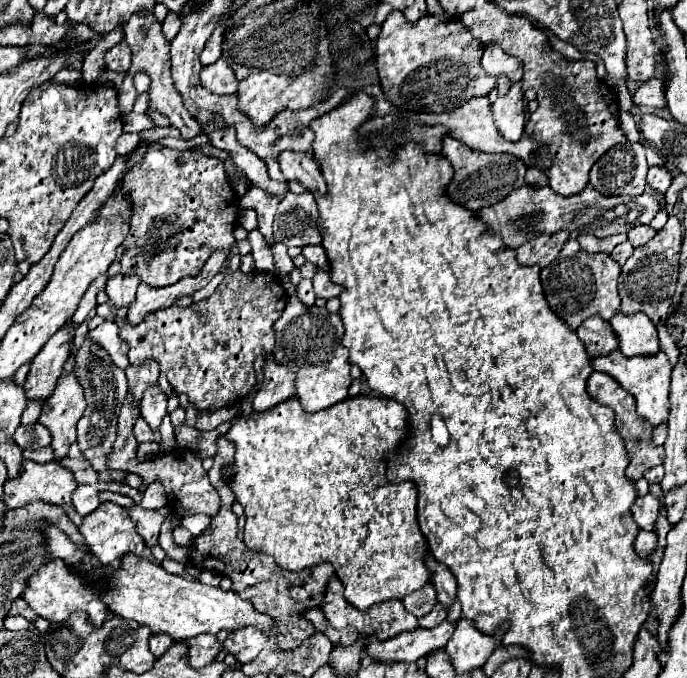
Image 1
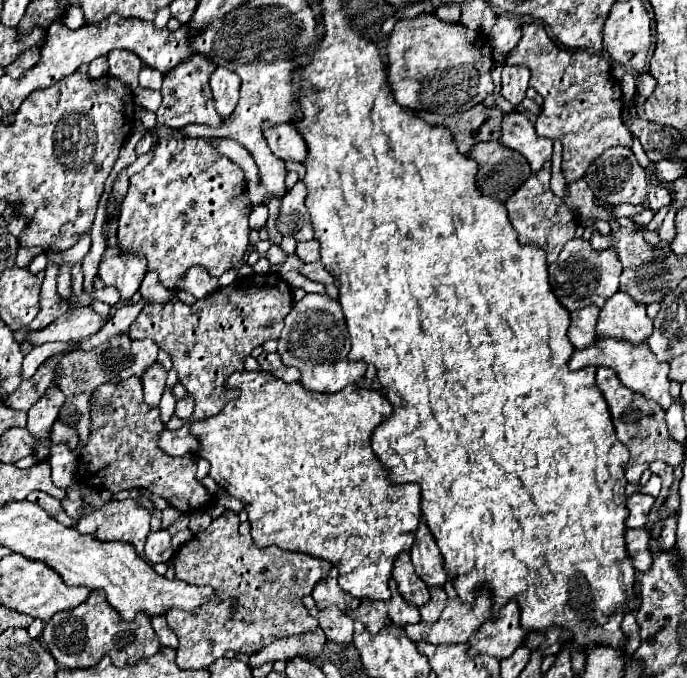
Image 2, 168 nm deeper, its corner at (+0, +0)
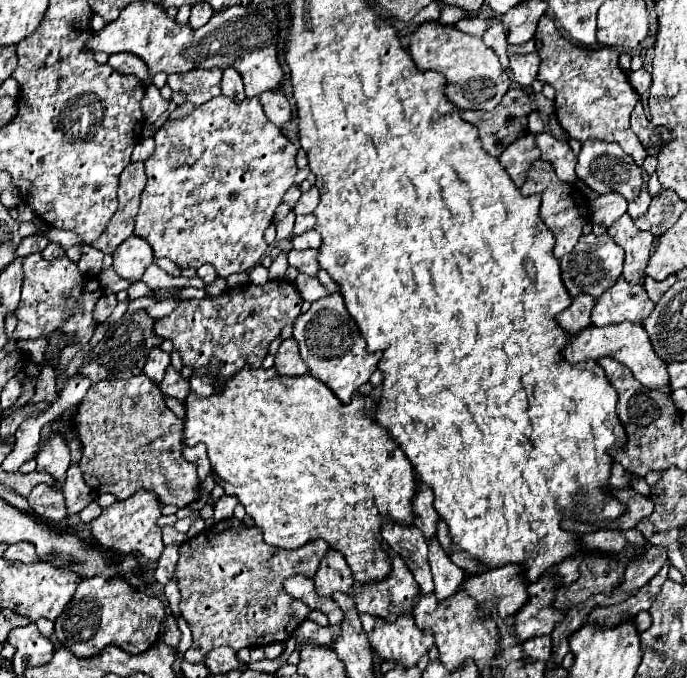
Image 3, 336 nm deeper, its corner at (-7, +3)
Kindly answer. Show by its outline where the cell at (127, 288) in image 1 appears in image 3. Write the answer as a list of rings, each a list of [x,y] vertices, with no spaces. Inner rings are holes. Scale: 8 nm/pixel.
[[[137,235],[125,239],[113,253],[113,267],[117,275],[127,281],[139,281],[147,265],[151,263],[153,263],[151,245]]]

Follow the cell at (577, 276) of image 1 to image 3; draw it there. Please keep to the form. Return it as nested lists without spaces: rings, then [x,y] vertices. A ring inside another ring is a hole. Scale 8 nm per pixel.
[[[605,233],[605,235],[581,235],[575,249],[559,259],[561,277],[571,297],[587,293],[591,297],[601,297],[605,289],[609,289],[623,273],[623,249]]]

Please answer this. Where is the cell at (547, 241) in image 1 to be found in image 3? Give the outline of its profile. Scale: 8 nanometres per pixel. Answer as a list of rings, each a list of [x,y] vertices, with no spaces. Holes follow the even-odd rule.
[[[537,159],[537,161],[531,165],[531,169],[529,169],[529,173],[527,173],[527,179],[525,179],[523,187],[521,187],[521,193],[523,193],[523,195],[541,193],[541,197],[543,197],[543,203],[541,203],[541,219],[543,219],[543,223],[555,233],[555,239],[557,239],[553,253],[555,253],[557,259],[563,257],[565,253],[571,253],[573,247],[575,247],[575,243],[577,243],[577,239],[581,237],[581,227],[583,227],[585,221],[589,219],[589,211],[587,211],[587,205],[585,205],[583,195],[577,193],[577,189],[575,189],[573,185],[563,183],[563,181],[555,175],[553,165],[547,163],[547,161],[541,161],[541,159]]]

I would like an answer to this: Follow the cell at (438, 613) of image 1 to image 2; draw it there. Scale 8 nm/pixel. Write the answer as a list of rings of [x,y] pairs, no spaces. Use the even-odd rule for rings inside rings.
[[[432,588],[430,594],[432,594],[430,602],[420,608],[422,622],[434,622],[434,620],[442,614],[442,610],[444,610],[444,606],[446,606],[446,602],[448,602],[448,596],[446,596],[444,588]]]

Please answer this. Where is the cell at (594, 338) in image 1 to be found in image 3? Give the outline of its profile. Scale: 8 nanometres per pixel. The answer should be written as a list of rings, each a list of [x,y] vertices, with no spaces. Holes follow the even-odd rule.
[[[579,295],[579,299],[573,299],[567,309],[563,309],[555,319],[559,327],[565,331],[579,331],[591,323],[591,309],[595,305],[595,299],[591,295]]]

